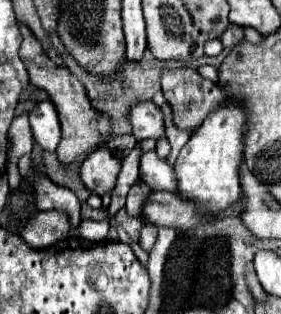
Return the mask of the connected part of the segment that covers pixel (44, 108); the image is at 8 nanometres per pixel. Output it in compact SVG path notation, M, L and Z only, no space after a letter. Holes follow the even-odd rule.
M49 100L37 102L37 106L29 112L29 124L31 124L33 140L43 150L55 150L57 148L59 138L61 138L61 126L59 126L59 120L57 120L57 110L51 106ZM39 114L45 116L45 122L39 120Z

